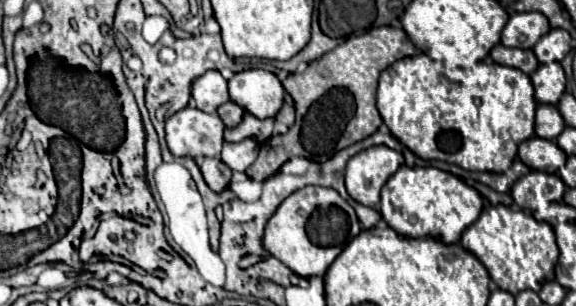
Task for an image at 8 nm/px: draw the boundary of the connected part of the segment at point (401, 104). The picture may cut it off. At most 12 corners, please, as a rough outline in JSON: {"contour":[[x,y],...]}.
{"contour":[[490,51],[387,67],[377,109],[421,159],[507,171],[533,137],[529,75]]}

